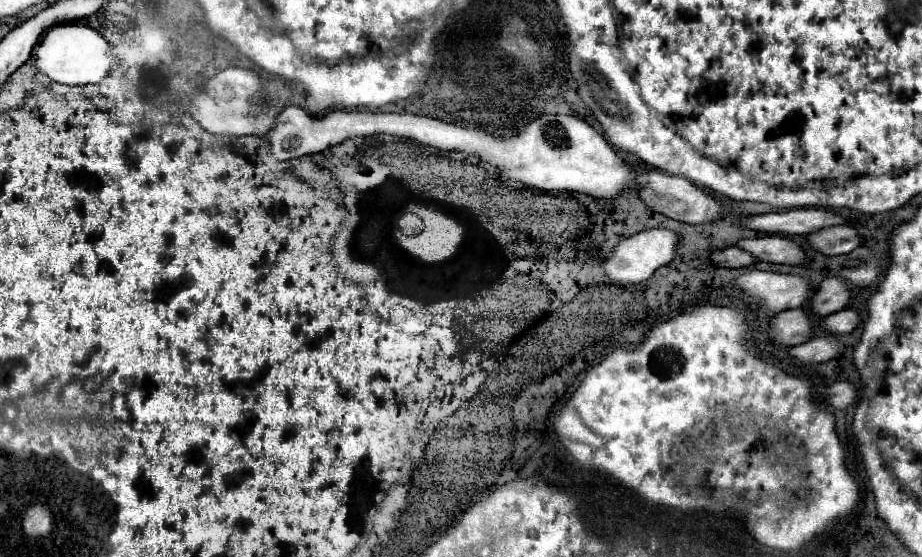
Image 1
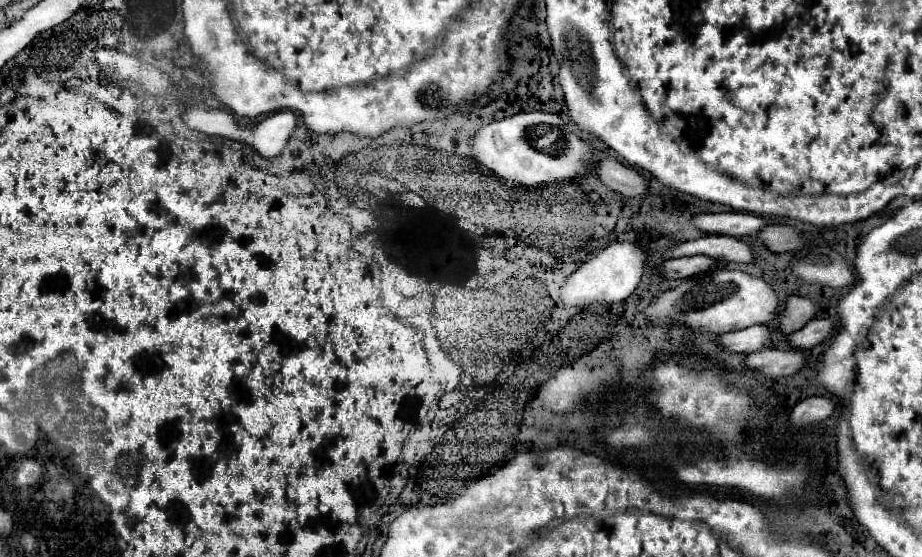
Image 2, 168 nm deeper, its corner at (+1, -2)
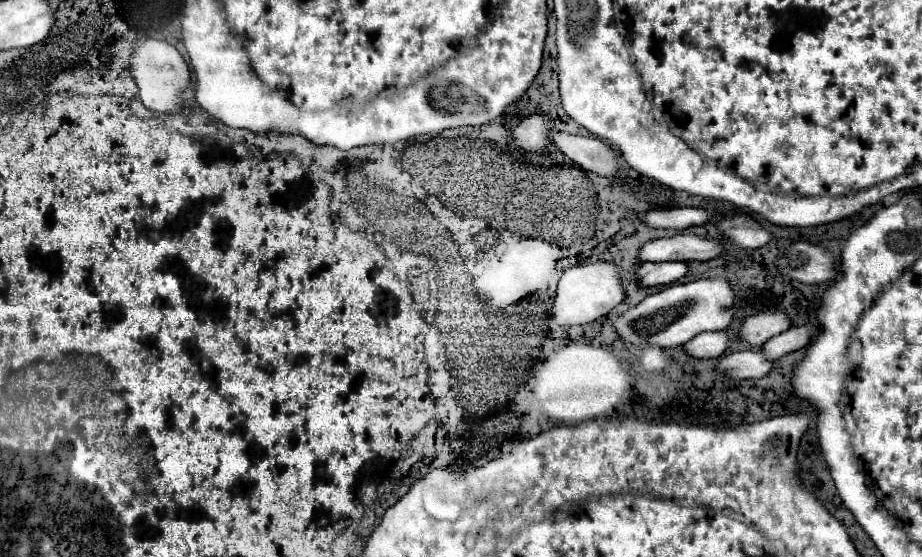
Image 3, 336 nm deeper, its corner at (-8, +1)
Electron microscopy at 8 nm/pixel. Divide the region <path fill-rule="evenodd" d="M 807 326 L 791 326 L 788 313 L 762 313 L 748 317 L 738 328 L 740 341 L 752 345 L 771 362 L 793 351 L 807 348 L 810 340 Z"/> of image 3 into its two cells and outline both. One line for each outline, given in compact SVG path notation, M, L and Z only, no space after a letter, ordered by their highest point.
M762 313L745 319L738 328L737 337L758 348L774 335L787 331L790 326L791 318L788 313Z
M790 326L787 331L768 339L758 350L766 360L774 363L784 355L807 348L810 342L808 330L807 326Z

